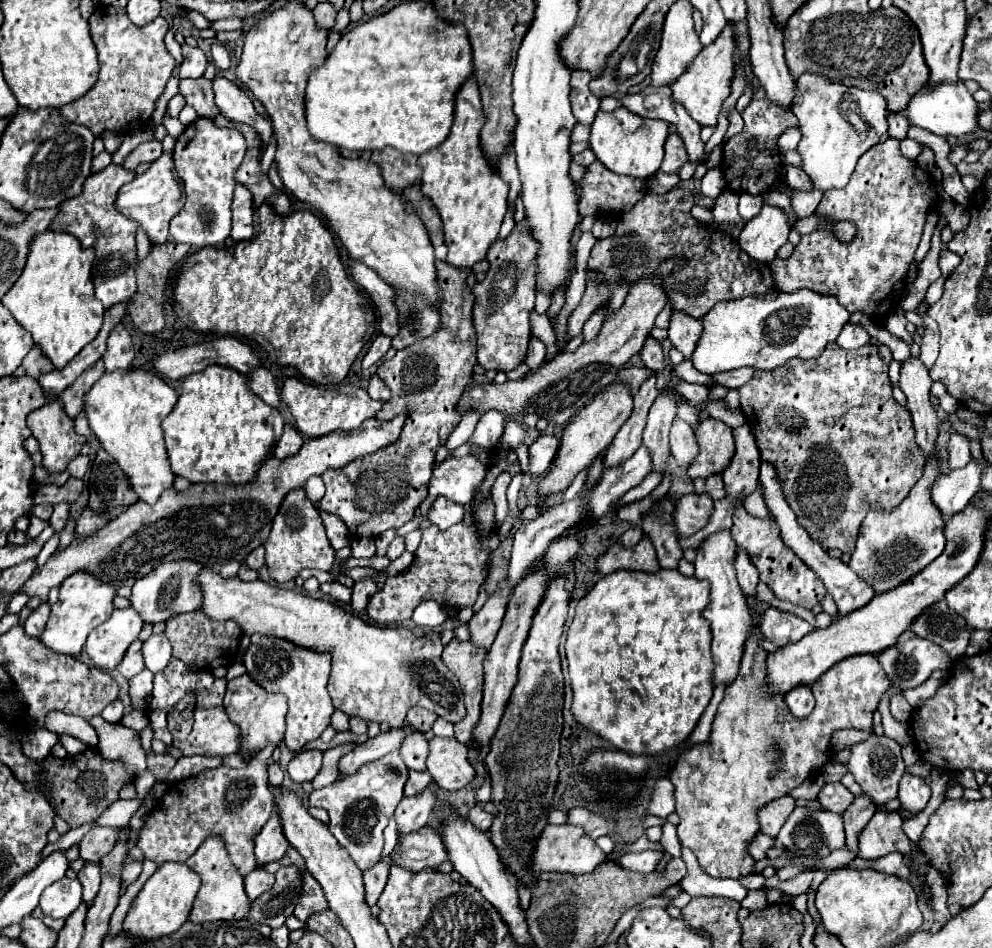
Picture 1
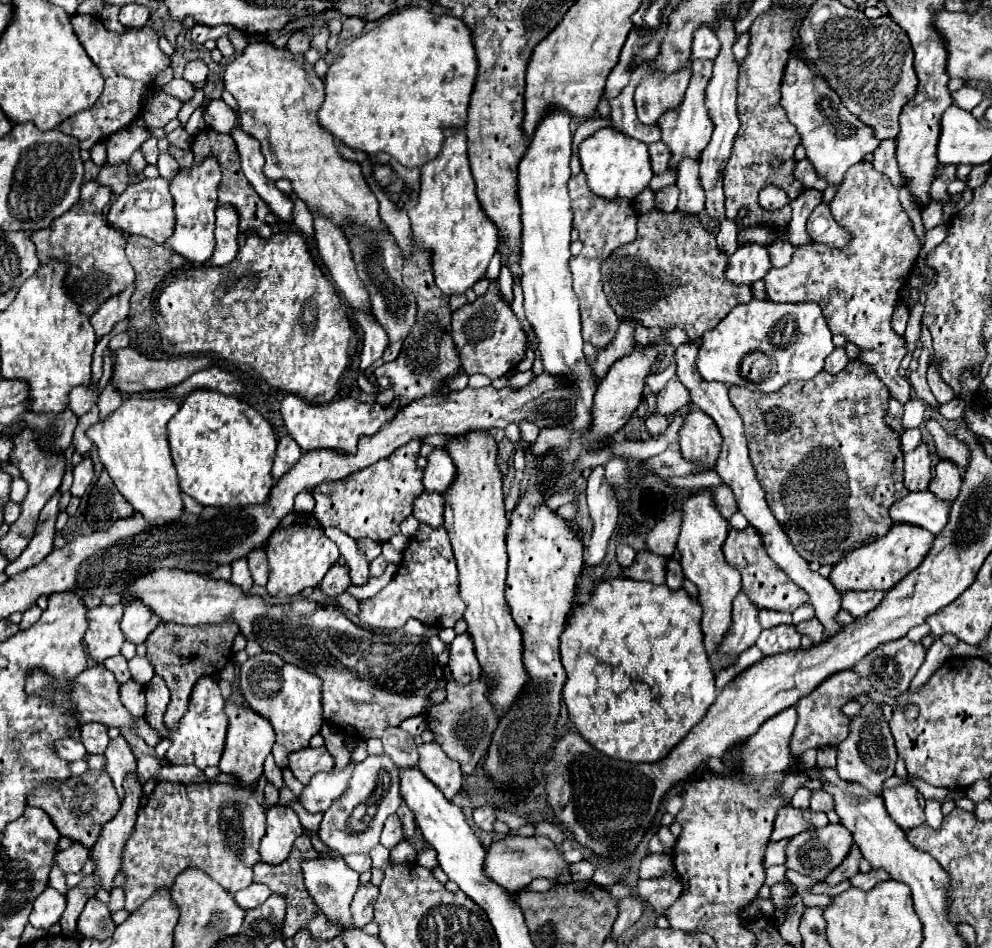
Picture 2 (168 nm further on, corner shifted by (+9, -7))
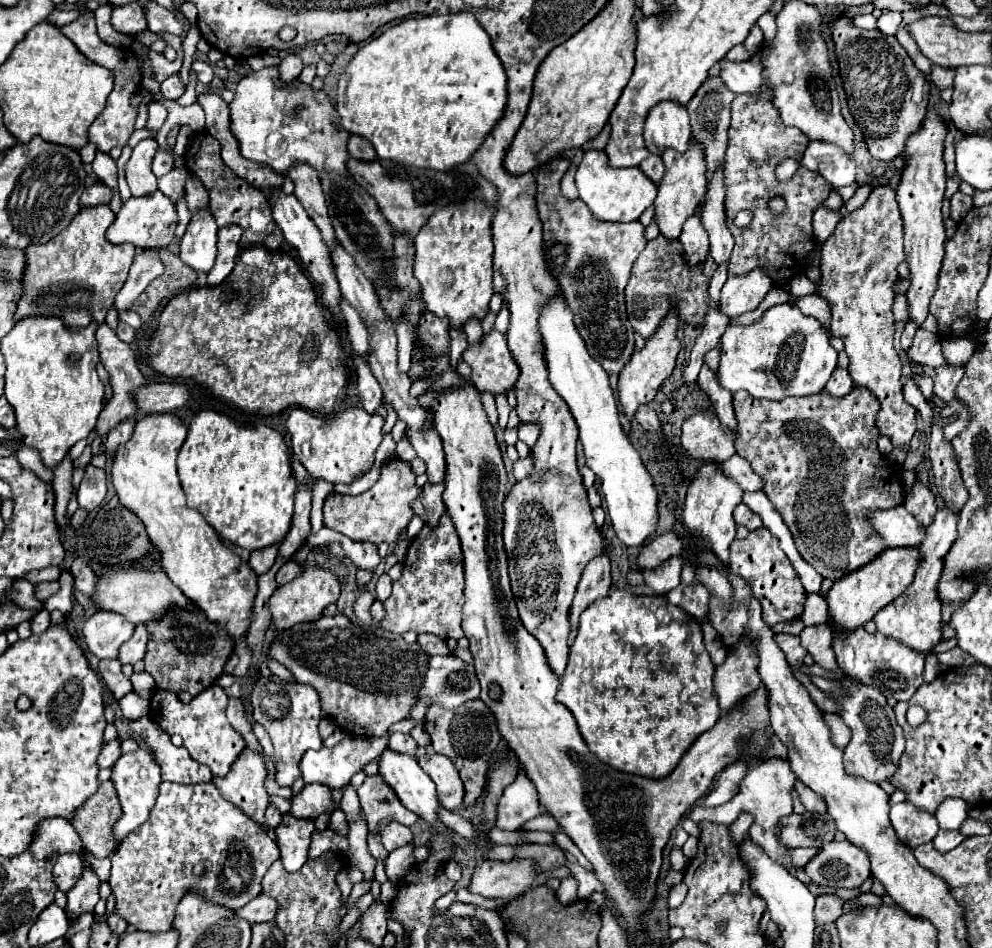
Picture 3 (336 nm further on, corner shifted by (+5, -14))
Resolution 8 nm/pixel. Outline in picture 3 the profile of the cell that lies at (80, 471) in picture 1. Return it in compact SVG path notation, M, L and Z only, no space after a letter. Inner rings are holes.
M90 464L78 490L78 504L86 510L94 510L104 502L104 498L106 498L106 474L104 470L94 468Z

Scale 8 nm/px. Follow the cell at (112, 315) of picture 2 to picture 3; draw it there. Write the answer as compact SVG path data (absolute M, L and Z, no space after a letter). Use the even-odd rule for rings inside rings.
M144 250L138 252L132 268L130 268L130 276L124 284L124 288L118 292L116 296L116 310L128 310L132 306L132 302L144 292L144 288L158 278L160 274L164 274L164 262L160 262L160 254L156 254L156 250Z

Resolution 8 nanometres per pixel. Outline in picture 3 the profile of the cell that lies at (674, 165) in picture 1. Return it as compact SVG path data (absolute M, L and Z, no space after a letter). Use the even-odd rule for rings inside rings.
M650 154L646 160L642 160L640 170L642 170L642 172L644 172L644 174L654 182L654 184L658 184L660 178L664 176L664 162L662 162L660 156Z

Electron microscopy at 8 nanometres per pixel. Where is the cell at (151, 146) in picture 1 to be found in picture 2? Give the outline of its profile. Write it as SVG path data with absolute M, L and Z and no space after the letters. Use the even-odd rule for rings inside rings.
M130 161L128 163L120 163L120 165L112 165L112 167L102 167L102 171L100 171L100 175L96 177L96 181L100 183L100 185L106 185L106 187L110 187L114 193L122 193L128 185L130 185L130 175L128 175L128 165L130 165Z

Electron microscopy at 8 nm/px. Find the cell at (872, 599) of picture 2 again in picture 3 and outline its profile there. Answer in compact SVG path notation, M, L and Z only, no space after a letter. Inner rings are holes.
M942 506L936 512L934 522L928 526L928 538L924 538L924 542L918 548L920 566L916 568L914 582L908 586L908 590L900 598L896 598L892 604L882 608L874 616L878 632L902 642L904 646L908 646L912 650L918 650L924 656L930 654L942 638L942 614L940 614L942 602L938 598L938 580L940 580L940 574L944 568L942 558L948 554L948 550L952 548L952 544L956 540L956 524L958 524L958 516L954 514L954 510L950 506Z

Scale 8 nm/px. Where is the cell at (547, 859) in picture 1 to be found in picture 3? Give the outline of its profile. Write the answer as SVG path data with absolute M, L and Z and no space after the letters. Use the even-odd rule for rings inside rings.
M484 860L474 868L468 890L484 898L514 898L528 890L536 876L532 860Z

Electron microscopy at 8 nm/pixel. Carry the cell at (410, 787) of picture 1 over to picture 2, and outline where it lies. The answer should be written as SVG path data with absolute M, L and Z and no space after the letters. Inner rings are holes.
M402 801L402 805L398 807L398 817L400 817L400 821L402 821L402 825L404 825L404 835L406 835L406 839L410 839L412 835L414 835L414 815L412 815L412 811L408 809L408 805Z

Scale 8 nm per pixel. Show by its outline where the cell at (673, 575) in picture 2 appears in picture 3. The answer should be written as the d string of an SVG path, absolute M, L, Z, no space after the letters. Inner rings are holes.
M680 584L674 590L670 590L666 598L672 606L682 608L686 614L690 614L700 624L708 618L710 594L708 594L706 586L702 586L702 584L694 584L694 586L682 586Z

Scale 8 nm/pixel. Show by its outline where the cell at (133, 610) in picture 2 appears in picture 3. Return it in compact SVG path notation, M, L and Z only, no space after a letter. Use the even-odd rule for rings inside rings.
M138 624L134 630L134 636L128 642L124 642L124 646L120 648L120 662L134 664L134 662L142 660L146 654L146 640L148 640L148 632L146 632L144 624Z

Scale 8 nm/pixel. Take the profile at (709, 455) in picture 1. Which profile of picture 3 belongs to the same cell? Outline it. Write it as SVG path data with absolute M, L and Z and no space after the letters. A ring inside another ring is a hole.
M712 410L686 418L682 426L682 446L692 458L702 462L724 462L736 454L734 434Z

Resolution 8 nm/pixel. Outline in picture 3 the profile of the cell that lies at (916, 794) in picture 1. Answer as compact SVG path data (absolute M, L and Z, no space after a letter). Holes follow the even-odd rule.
M902 802L902 804L892 806L890 820L896 830L898 840L912 850L924 842L930 842L940 830L938 822L932 814L920 812L910 802Z

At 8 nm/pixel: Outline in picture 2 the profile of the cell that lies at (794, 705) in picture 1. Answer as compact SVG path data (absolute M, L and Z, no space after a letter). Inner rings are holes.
M790 707L788 711L780 711L780 715L774 715L764 723L740 749L742 769L750 775L762 775L762 773L790 773L798 771L796 759L792 759L788 741L796 727L798 713L796 707Z

